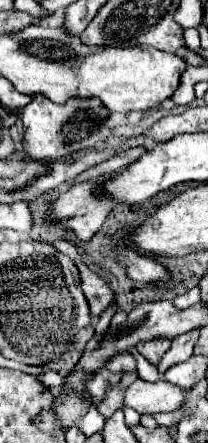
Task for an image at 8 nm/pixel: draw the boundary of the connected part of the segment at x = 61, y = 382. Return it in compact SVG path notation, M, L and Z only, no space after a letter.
M48 370L39 376L39 380L48 387L65 387L66 377L60 373Z

